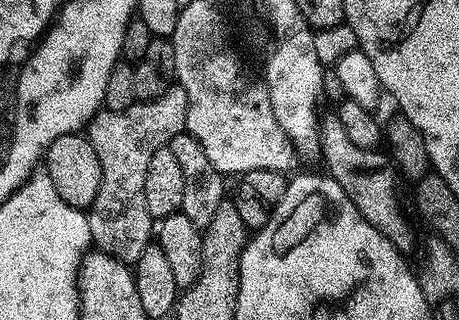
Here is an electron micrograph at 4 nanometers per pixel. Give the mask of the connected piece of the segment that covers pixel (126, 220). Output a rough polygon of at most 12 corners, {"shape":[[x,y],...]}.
{"shape":[[187,93],[100,110],[96,250],[136,265],[155,235],[147,165],[185,131]]}

